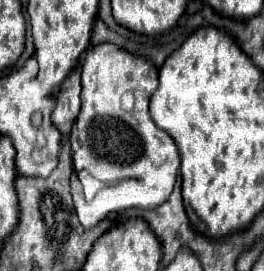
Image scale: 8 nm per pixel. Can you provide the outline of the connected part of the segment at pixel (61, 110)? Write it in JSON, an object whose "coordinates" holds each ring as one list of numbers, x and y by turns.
{"coordinates":[[75,67,63,81,61,91,57,93,57,107,53,111,53,125,61,129,61,133,69,133,73,121,77,119,77,113,81,109,81,81,79,81,79,67]]}

